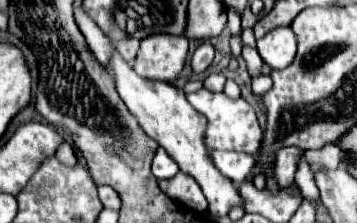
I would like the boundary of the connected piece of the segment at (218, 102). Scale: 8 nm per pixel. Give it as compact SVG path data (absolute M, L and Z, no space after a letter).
M200 89L196 93L188 95L190 105L200 111L208 119L208 129L206 129L206 147L208 149L224 149L224 151L242 151L254 155L260 149L262 141L262 129L256 119L254 107L244 99L230 99L224 93L212 93L208 89Z

